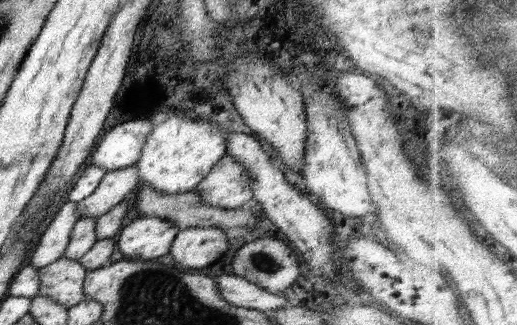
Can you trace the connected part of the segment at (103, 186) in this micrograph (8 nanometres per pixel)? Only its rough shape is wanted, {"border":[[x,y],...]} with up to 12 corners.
{"border":[[135,165],[106,171],[96,191],[78,202],[82,217],[98,217],[133,196]]}

